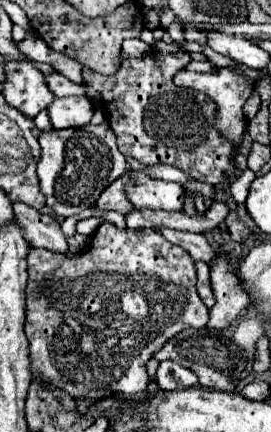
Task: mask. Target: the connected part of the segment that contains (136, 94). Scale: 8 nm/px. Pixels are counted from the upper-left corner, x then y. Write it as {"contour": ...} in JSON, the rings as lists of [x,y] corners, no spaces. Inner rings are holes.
{"contour":[[[150,52],[146,56],[122,56],[120,68],[112,76],[102,76],[82,68],[84,82],[102,96],[108,126],[116,136],[118,150],[136,158],[144,166],[170,164],[198,182],[222,186],[234,176],[234,146],[220,138],[214,128],[214,102],[204,94],[174,86],[172,78],[190,62],[188,52]]]}

